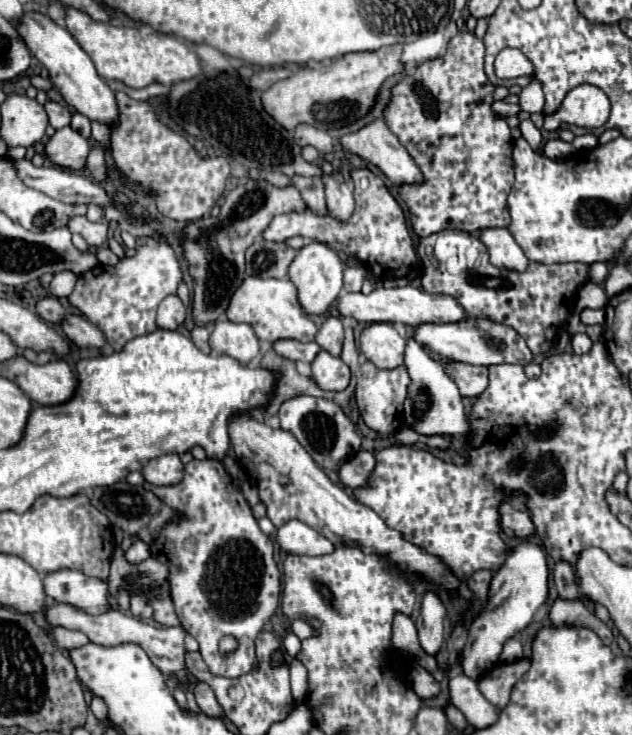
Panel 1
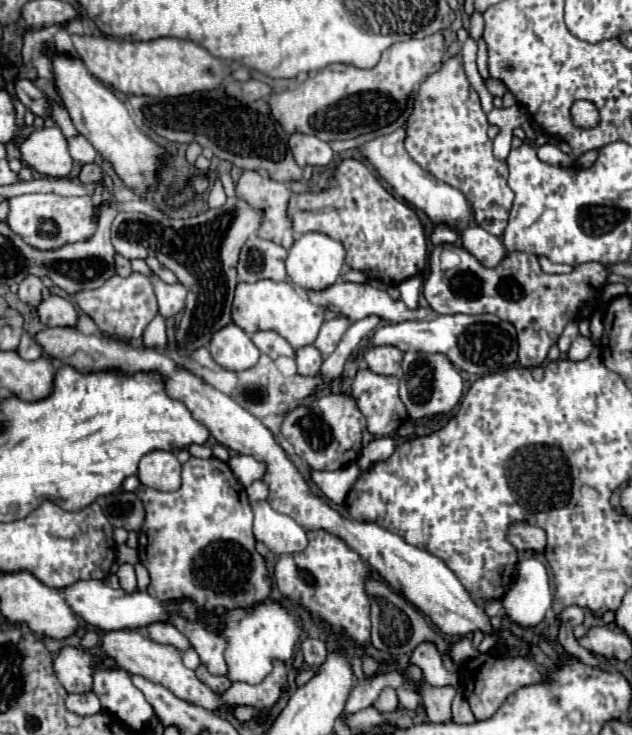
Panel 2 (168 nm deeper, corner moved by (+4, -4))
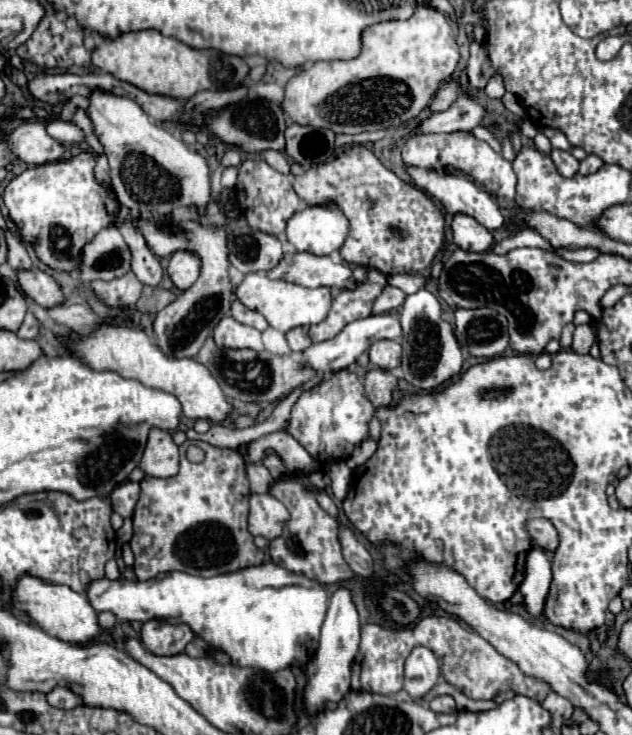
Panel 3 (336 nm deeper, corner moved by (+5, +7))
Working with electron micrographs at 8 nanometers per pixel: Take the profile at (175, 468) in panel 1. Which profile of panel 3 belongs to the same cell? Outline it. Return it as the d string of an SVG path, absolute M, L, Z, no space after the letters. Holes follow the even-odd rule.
M159 428L149 432L149 442L139 468L147 476L157 478L171 478L179 472L179 450L169 432Z

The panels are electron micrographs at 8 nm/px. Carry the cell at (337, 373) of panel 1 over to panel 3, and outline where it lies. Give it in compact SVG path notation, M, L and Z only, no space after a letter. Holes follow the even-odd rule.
M299 326L299 328L293 328L291 332L287 332L287 342L291 346L293 352L303 352L305 348L309 348L311 340L309 340L309 332L305 326Z

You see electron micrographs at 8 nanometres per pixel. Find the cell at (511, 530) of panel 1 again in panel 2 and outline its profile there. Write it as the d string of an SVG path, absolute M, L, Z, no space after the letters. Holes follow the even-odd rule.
M512 523L508 529L508 539L520 551L528 549L528 551L544 553L544 549L546 549L544 529L528 525L528 523Z

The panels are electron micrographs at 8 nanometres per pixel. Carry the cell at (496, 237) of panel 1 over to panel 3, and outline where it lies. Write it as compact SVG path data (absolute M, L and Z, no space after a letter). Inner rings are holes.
M457 214L453 218L451 228L453 228L453 240L459 248L465 248L471 252L487 252L495 244L493 234L471 216Z

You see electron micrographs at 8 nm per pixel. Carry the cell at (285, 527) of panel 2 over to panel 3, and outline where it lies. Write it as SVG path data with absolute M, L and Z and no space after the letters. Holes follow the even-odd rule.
M269 494L251 496L249 532L253 536L263 536L267 540L275 540L277 536L281 536L287 522L289 522L289 512L277 498L273 498Z

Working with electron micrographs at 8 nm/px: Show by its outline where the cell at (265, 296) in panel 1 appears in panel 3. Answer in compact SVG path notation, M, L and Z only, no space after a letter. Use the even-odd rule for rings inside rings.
M251 272L245 276L245 280L237 286L235 290L237 300L245 304L249 310L255 310L267 318L267 322L275 328L281 330L283 334L289 332L289 328L297 326L313 326L319 324L329 308L331 308L331 290L329 288L305 288L293 282L285 280L273 280L265 272Z

